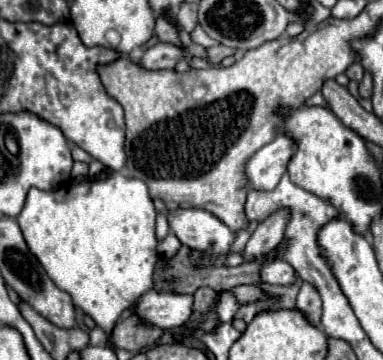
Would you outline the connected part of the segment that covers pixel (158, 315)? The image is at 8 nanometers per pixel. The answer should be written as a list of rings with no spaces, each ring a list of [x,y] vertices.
[[[148,291],[136,303],[136,313],[160,329],[176,329],[190,319],[192,307],[192,295]]]

